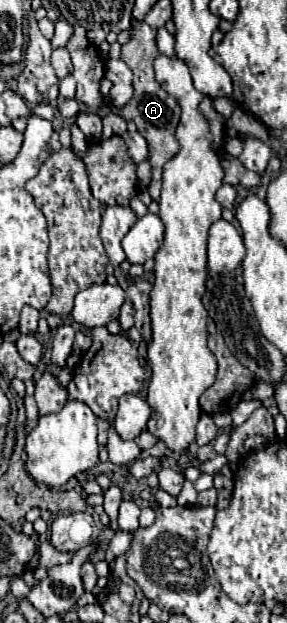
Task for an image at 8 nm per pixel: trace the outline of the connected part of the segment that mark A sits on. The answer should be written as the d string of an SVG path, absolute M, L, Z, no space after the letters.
M132 19L132 27L130 27L130 39L122 45L122 61L132 69L134 73L134 97L128 105L124 105L118 113L126 119L126 121L134 121L138 131L146 137L148 147L150 147L150 165L152 165L152 183L148 187L152 201L160 201L160 185L162 185L162 167L166 161L170 161L180 145L174 139L174 131L180 119L180 107L174 101L174 97L170 97L156 81L154 77L154 59L160 55L158 47L156 47L156 29L152 29L150 25L146 25L144 21L136 21Z

